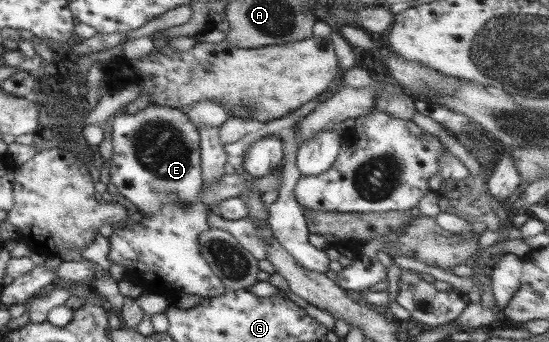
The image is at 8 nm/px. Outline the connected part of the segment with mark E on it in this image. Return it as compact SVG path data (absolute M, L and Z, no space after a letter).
M148 105L144 109L141 109L141 111L133 113L133 115L120 113L120 109L116 113L117 115L114 116L110 129L112 156L108 171L109 181L113 183L117 188L117 191L125 197L127 201L133 203L136 209L141 211L145 216L141 219L141 221L143 221L142 224L133 224L129 228L123 228L111 232L110 237L108 238L110 249L107 252L107 261L109 261L110 265L119 265L119 267L127 269L127 272L125 272L126 280L131 284L138 286L142 293L157 294L168 300L174 300L176 296L182 293L187 293L187 295L199 295L199 297L203 298L221 295L226 290L226 287L223 285L223 282L211 272L211 268L207 266L207 262L203 259L203 256L199 254L200 248L198 245L198 235L201 231L205 231L205 229L208 228L207 211L209 209L203 206L203 202L201 202L201 198L199 198L203 179L201 179L200 137L198 136L198 131L195 128L195 125L189 121L189 117L184 115L184 110L177 110L169 107L163 108Z

